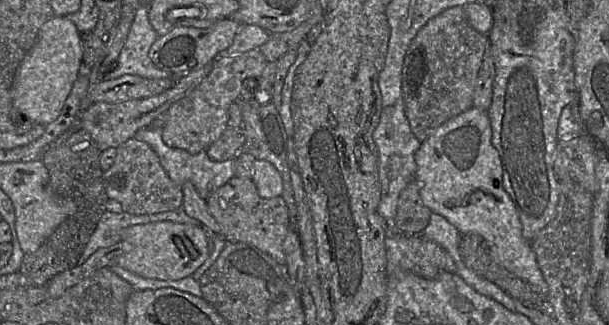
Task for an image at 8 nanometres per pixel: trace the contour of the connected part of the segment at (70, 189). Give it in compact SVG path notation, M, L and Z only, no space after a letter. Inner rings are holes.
M83 128L56 149L47 150L41 157L49 173L49 190L57 196L71 198L77 205L74 214L63 220L37 251L25 254L20 272L31 284L46 286L59 273L79 266L79 260L95 232L109 200L99 161L101 151Z

